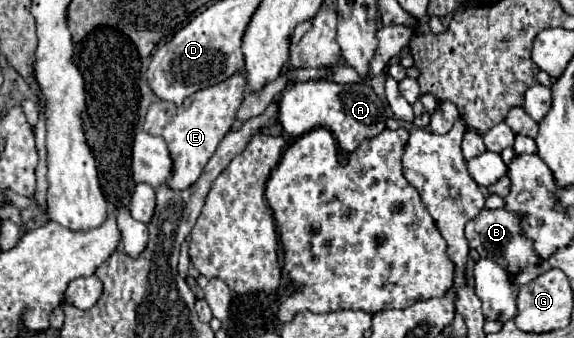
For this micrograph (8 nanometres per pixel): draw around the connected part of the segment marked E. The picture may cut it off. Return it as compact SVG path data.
M236 72L220 84L194 92L192 96L184 100L182 106L174 106L170 102L158 100L148 108L144 132L162 136L166 140L168 150L174 160L174 176L168 180L168 184L174 190L186 190L200 178L204 166L212 158L220 140L234 124L236 112L244 98L244 90L246 90L246 80L240 72Z

